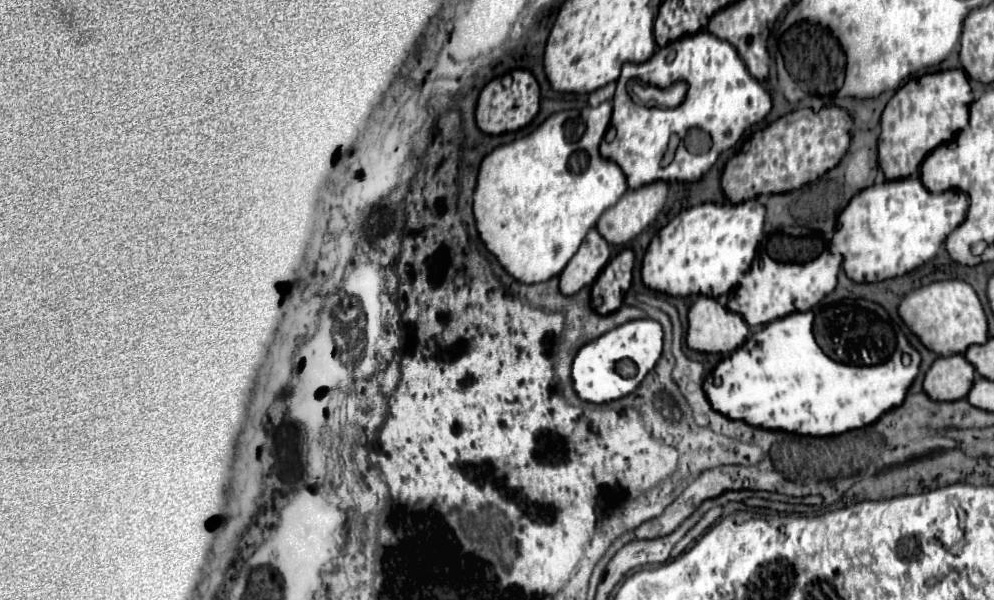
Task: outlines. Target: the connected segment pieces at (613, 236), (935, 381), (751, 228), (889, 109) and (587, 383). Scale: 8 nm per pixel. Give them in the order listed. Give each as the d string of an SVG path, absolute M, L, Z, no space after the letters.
M655 181L635 191L627 191L617 205L609 207L597 221L597 231L611 245L623 245L649 227L667 199L667 183Z
M963 355L939 357L925 375L925 393L933 401L963 399L975 381L975 367Z
M757 199L739 205L703 203L681 211L651 241L643 257L643 283L653 291L673 297L707 295L719 297L739 285L741 273L749 271L763 235L765 205Z
M949 69L913 79L903 85L887 103L881 117L879 167L887 179L903 179L917 171L921 161L941 143L947 143L969 123L973 93L961 69Z
M653 319L627 321L587 343L573 361L573 385L583 401L607 403L633 393L663 353L663 327Z

